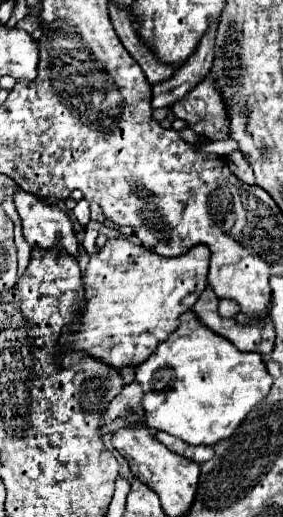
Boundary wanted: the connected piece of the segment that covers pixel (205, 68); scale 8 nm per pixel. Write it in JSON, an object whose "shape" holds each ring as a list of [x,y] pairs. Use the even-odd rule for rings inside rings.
{"shape":[[[217,23],[213,25],[213,29],[201,39],[195,55],[177,69],[177,73],[169,79],[163,81],[159,85],[153,85],[153,97],[151,97],[151,107],[169,107],[175,101],[179,101],[185,93],[189,93],[195,83],[199,83],[211,69],[213,63],[213,41],[215,41],[215,29]]]}

